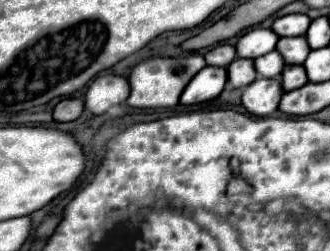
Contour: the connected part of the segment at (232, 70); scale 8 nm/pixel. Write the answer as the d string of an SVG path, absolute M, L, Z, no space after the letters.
M235 58L235 60L229 64L229 68L227 68L227 80L229 80L235 88L249 86L255 78L257 78L257 72L255 72L255 68L253 68L253 60Z

